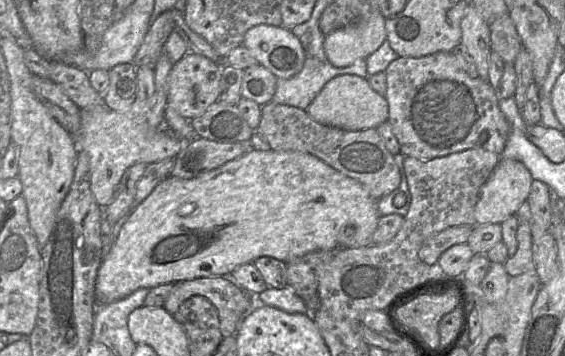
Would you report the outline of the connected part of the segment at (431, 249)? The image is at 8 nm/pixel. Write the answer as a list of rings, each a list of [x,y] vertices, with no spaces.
[[[457,225],[432,235],[422,243],[419,258],[428,265],[436,264],[445,250],[455,244],[467,243],[472,230],[472,225]]]

